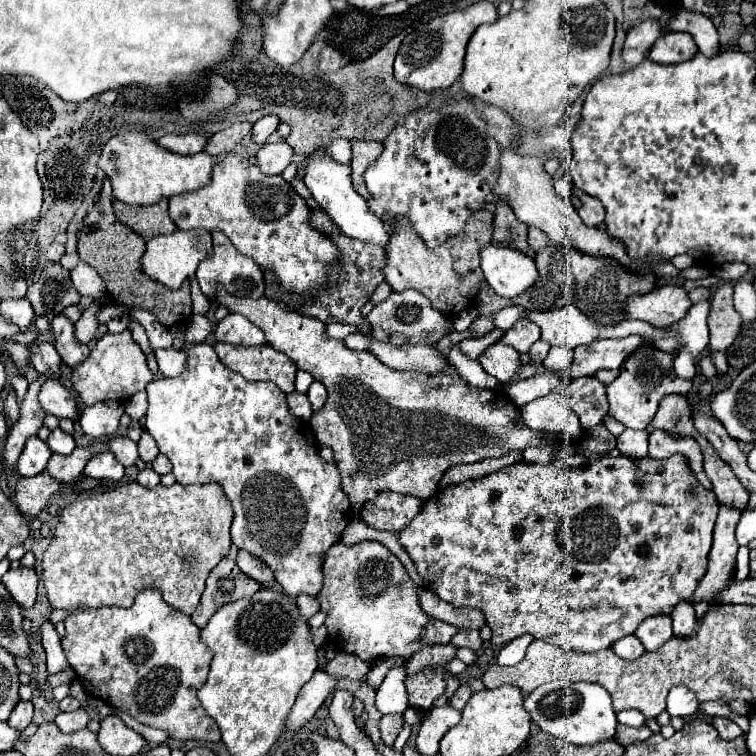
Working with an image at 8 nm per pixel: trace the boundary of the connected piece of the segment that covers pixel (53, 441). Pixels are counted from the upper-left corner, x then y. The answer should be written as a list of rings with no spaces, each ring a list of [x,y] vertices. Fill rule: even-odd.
[[[60,427],[50,433],[50,437],[48,437],[46,443],[50,445],[50,449],[52,449],[54,453],[60,453],[60,455],[68,455],[68,453],[72,453],[72,449],[76,447],[72,435],[66,433],[66,431],[62,431]]]

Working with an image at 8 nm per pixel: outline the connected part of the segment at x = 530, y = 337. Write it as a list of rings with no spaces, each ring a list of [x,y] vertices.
[[[518,319],[502,337],[504,343],[512,345],[518,353],[528,353],[532,343],[540,339],[540,327],[530,319]]]

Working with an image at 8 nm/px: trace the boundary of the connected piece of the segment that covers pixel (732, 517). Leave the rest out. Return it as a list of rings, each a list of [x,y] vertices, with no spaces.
[[[720,507],[718,521],[714,527],[714,543],[708,555],[708,571],[698,583],[692,599],[688,603],[714,603],[716,595],[734,579],[736,573],[736,553],[738,543],[734,537],[736,523],[740,519],[740,511],[732,511],[730,507]]]

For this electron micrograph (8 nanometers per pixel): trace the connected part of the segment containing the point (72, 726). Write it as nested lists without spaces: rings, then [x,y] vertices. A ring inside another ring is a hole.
[[[80,707],[76,711],[70,711],[70,713],[60,713],[56,719],[56,725],[60,727],[60,731],[64,733],[72,733],[72,731],[80,731],[88,725],[90,717],[86,713],[86,707]]]

